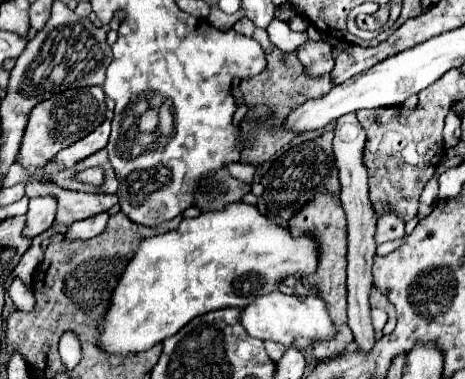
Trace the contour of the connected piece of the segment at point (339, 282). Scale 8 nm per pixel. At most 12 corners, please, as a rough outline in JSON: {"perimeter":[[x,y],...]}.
{"perimeter":[[316,196],[290,222],[312,236],[318,266],[302,278],[336,328],[314,360],[342,356],[354,340],[346,318],[346,220],[340,200]]}

